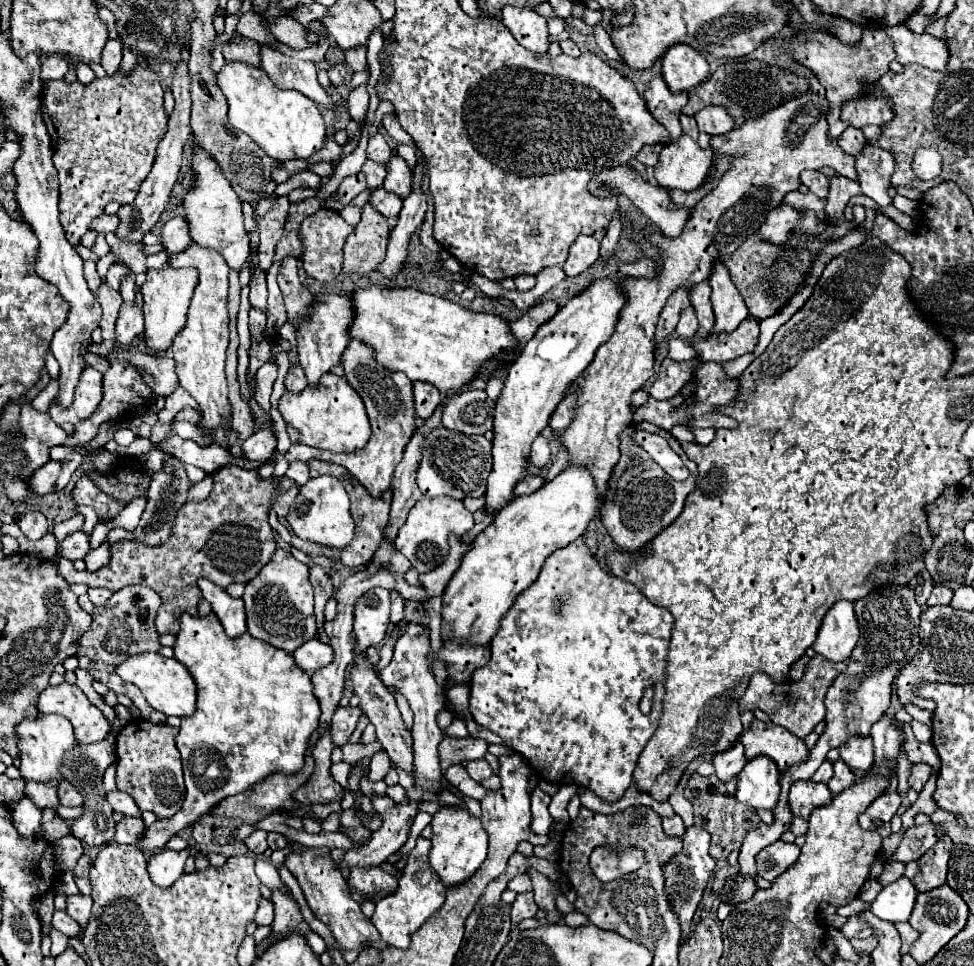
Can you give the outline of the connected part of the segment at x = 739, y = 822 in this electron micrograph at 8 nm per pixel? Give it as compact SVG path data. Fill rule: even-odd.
M693 772L685 786L685 798L691 800L695 808L695 826L705 828L711 834L711 856L715 860L727 860L731 852L741 848L747 832L761 826L761 818L757 816L757 812L751 812L751 808L743 808L743 804L735 800L735 792L737 776L733 776L733 780L729 782L721 782L715 774L705 778Z

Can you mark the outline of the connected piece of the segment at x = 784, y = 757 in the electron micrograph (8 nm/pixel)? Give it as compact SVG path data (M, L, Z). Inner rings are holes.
M753 720L751 730L741 734L741 742L745 746L747 760L757 756L767 756L777 764L781 772L809 758L805 742L795 734L791 734L789 730L775 726L773 722Z

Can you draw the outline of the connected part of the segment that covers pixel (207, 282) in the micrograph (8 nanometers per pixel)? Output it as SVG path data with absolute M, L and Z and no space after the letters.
M191 244L191 248L183 250L181 254L173 254L169 260L175 268L185 268L185 266L195 266L199 270L199 284L195 288L189 314L187 314L187 324L185 328L175 336L171 350L173 358L177 362L177 376L179 384L197 400L201 420L197 422L199 430L215 444L227 444L227 434L229 426L225 424L225 418L231 418L233 408L229 402L229 386L225 378L225 350L229 344L229 316L227 316L227 276L229 268L225 260L217 252L207 252L199 248L197 244Z

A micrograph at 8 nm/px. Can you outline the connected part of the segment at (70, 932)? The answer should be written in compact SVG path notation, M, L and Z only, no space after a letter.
M55 910L55 914L53 914L53 922L51 922L51 926L55 928L55 930L59 930L59 932L63 932L65 936L75 936L75 934L79 934L81 932L81 928L79 928L79 924L65 912L65 910Z

